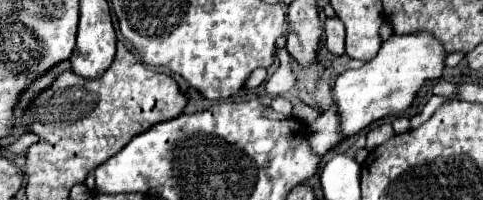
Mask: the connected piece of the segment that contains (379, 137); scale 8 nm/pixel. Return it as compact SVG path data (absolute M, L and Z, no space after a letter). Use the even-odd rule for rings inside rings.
M387 123L371 129L371 131L367 133L367 147L379 147L385 139L389 139L389 131L393 131L393 129L391 129L391 125L387 125Z

